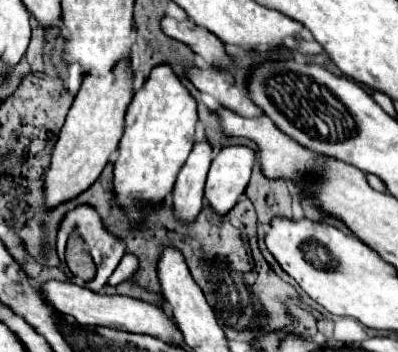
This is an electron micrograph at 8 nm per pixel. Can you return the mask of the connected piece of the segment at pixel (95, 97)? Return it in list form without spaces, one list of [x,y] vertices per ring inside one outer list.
[[[133,61],[131,63],[121,63],[121,67],[117,67],[117,71],[113,71],[113,79],[101,79],[99,75],[85,75],[81,89],[67,113],[67,121],[59,133],[59,139],[55,143],[53,155],[51,155],[51,169],[45,173],[45,201],[49,207],[59,205],[61,201],[67,201],[75,195],[79,195],[81,191],[85,191],[89,185],[93,185],[97,181],[97,177],[101,175],[103,167],[107,165],[107,161],[113,159],[119,139],[123,135],[125,129],[125,109],[135,93],[133,89],[133,81],[135,81],[135,67]]]

